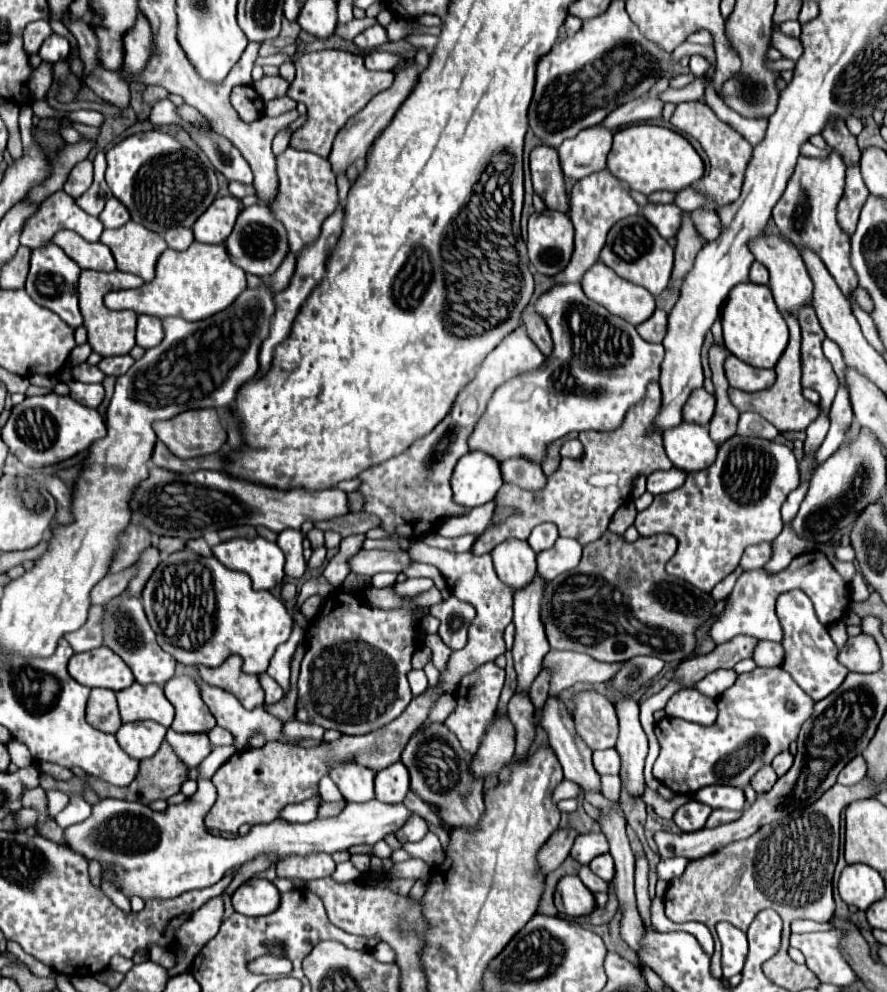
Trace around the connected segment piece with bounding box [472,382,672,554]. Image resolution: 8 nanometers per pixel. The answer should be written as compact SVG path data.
M658 382L650 384L646 392L646 400L642 404L634 404L630 412L626 412L626 420L614 432L582 432L584 456L578 460L562 458L560 468L548 478L548 484L538 492L528 492L512 484L504 484L498 490L496 506L518 508L520 514L506 518L500 524L490 526L482 532L472 546L474 554L490 554L494 546L498 546L506 538L526 540L536 524L552 522L558 526L560 534L566 538L576 538L582 546L598 540L606 528L614 512L628 500L632 492L632 482L644 474L652 474L656 470L670 470L672 462L664 452L662 436L648 434L652 422L660 410L660 386Z

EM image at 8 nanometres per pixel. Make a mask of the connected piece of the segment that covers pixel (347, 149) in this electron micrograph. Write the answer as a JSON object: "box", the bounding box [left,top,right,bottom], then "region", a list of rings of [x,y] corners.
{"box":[328,66,420,174],"region":[[[410,66],[410,68],[402,70],[402,72],[398,72],[394,84],[392,84],[388,90],[376,94],[363,110],[346,122],[346,126],[338,132],[338,136],[336,136],[336,140],[334,140],[334,146],[332,146],[332,152],[330,152],[330,156],[328,156],[328,160],[330,160],[330,164],[332,164],[332,170],[334,170],[336,174],[338,174],[338,172],[344,172],[354,160],[360,160],[360,158],[366,156],[366,152],[370,150],[370,146],[372,146],[372,142],[376,140],[376,136],[390,124],[390,120],[394,118],[396,110],[400,108],[400,104],[406,100],[406,96],[408,96],[410,90],[414,88],[418,74],[420,74],[420,70],[418,70],[416,66]]]}

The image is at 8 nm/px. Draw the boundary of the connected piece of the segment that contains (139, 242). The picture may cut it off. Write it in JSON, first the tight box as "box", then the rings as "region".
{"box":[100,220,166,282],"region":[[[132,220],[122,228],[104,230],[100,242],[112,250],[118,270],[136,274],[144,282],[154,278],[156,260],[166,250],[166,240],[160,234]]]}

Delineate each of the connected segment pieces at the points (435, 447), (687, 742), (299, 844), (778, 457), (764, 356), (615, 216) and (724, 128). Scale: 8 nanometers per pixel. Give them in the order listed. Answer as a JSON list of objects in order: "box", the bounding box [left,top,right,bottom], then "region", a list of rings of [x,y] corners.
[{"box":[360,326,544,538],"region":[[[518,326],[510,336],[506,336],[482,362],[476,378],[458,394],[456,404],[450,414],[426,436],[418,438],[406,452],[362,472],[360,492],[364,494],[364,510],[376,514],[382,520],[382,528],[398,538],[416,538],[436,528],[444,514],[464,514],[466,510],[452,502],[450,476],[456,462],[468,452],[466,440],[474,430],[474,424],[486,410],[486,402],[492,392],[506,380],[520,376],[528,370],[536,370],[544,362],[538,346],[526,336],[526,328]]]},{"box":[652,668,816,796],"region":[[[756,668],[756,670],[748,672],[748,674],[740,674],[738,680],[734,682],[734,686],[730,686],[726,692],[722,692],[716,702],[718,702],[718,720],[716,720],[712,726],[700,726],[700,724],[686,722],[686,720],[680,720],[680,718],[662,718],[662,720],[656,724],[656,738],[658,738],[658,742],[660,742],[660,756],[658,756],[656,762],[654,762],[652,774],[654,774],[654,778],[656,778],[660,784],[664,784],[666,788],[670,788],[674,794],[692,796],[696,790],[700,790],[700,788],[704,788],[704,786],[710,786],[710,784],[728,784],[728,786],[744,788],[744,786],[752,780],[752,776],[754,776],[762,766],[768,766],[768,764],[774,760],[774,756],[778,756],[780,752],[788,750],[788,746],[798,738],[798,732],[800,732],[802,724],[812,716],[814,704],[816,704],[816,702],[794,682],[794,678],[792,678],[786,670],[782,670],[782,668]]]},{"box":[64,778,412,900],"region":[[[198,778],[198,790],[192,798],[184,800],[182,804],[172,804],[164,812],[154,812],[148,806],[140,802],[126,802],[126,800],[116,800],[116,798],[104,798],[98,804],[92,806],[90,818],[84,822],[72,824],[64,830],[64,844],[70,846],[70,850],[78,852],[84,856],[88,862],[96,860],[100,862],[102,870],[110,868],[114,872],[114,884],[122,890],[126,898],[140,896],[142,900],[148,898],[174,898],[180,896],[186,890],[194,888],[206,888],[216,884],[226,870],[240,868],[242,864],[250,862],[252,858],[260,854],[276,854],[278,858],[284,858],[288,854],[312,854],[312,852],[326,852],[332,854],[336,850],[348,850],[354,844],[376,844],[388,834],[394,834],[406,820],[412,816],[412,812],[404,804],[384,804],[380,800],[370,800],[364,804],[346,804],[346,808],[334,816],[334,818],[324,818],[324,820],[312,820],[308,824],[288,824],[274,820],[272,824],[260,824],[252,826],[252,830],[242,836],[242,838],[222,838],[214,836],[208,832],[204,818],[206,812],[212,808],[216,800],[216,788],[208,778]]]},{"box":[634,434,798,592],"region":[[[736,434],[718,448],[718,458],[710,468],[692,472],[686,476],[686,482],[680,488],[668,494],[654,496],[654,502],[646,510],[638,512],[634,526],[640,536],[654,536],[660,532],[676,536],[678,550],[666,564],[666,572],[702,588],[704,592],[710,592],[720,580],[724,580],[738,566],[742,552],[748,546],[772,542],[780,534],[782,530],[780,506],[788,498],[788,494],[796,488],[798,488],[798,462],[790,446],[774,440],[744,438]]]},{"box":[720,282,788,368],"region":[[[752,282],[734,286],[722,308],[720,324],[724,330],[726,348],[736,358],[740,358],[742,362],[746,362],[754,368],[756,366],[774,368],[788,344],[788,326],[786,326],[782,314],[778,312],[768,286],[760,286],[760,284],[752,284]]]},{"box":[556,170,638,282],"region":[[[608,170],[596,172],[592,176],[586,176],[578,180],[570,192],[570,220],[574,224],[576,232],[576,250],[572,254],[572,260],[566,270],[562,270],[556,278],[556,282],[580,282],[584,272],[598,262],[598,254],[604,248],[608,230],[622,218],[638,214],[638,204],[630,198],[628,190],[622,186],[620,180],[616,180]]]},{"box":[670,100,752,212],"region":[[[702,100],[678,104],[670,122],[674,128],[696,138],[700,142],[700,146],[704,148],[708,160],[710,160],[710,172],[706,176],[702,176],[694,186],[694,190],[706,198],[706,204],[702,206],[702,210],[716,212],[720,208],[720,204],[732,204],[742,192],[742,180],[744,180],[746,164],[750,162],[750,156],[752,156],[750,142],[746,138],[742,138],[732,126],[722,122],[712,112],[710,106],[702,104]]]}]

